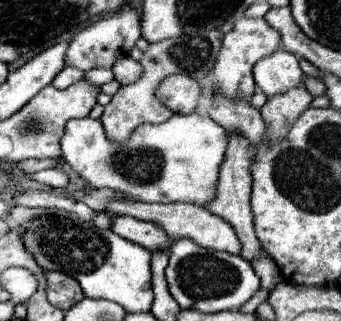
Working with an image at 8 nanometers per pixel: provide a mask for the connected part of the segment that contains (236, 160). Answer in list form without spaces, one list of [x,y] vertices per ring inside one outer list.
[[[227,132],[229,134],[229,146],[227,146],[227,152],[225,152],[225,160],[221,164],[221,170],[219,170],[219,180],[217,180],[217,192],[215,192],[215,198],[209,200],[205,204],[207,210],[215,212],[217,216],[221,216],[223,220],[227,220],[239,240],[241,240],[241,256],[245,260],[257,260],[257,258],[265,258],[269,256],[265,252],[265,248],[261,246],[259,238],[255,236],[255,228],[253,228],[253,212],[251,212],[251,150],[249,150],[249,140],[237,132]]]

